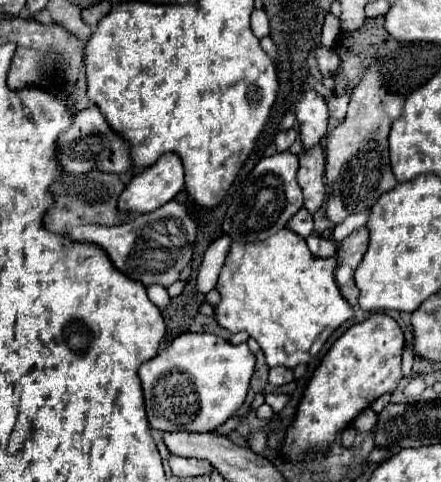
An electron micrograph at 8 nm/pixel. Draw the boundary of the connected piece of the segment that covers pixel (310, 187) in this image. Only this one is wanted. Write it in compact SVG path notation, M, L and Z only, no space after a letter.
M320 144L312 148L304 148L298 168L298 184L304 194L304 208L308 212L316 212L324 202L324 150Z

